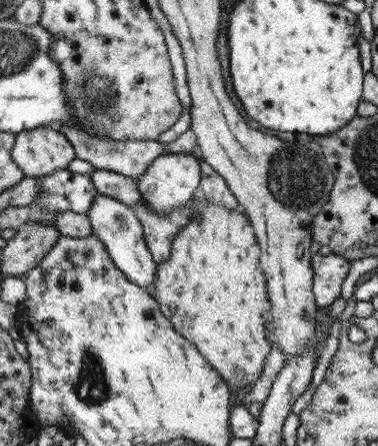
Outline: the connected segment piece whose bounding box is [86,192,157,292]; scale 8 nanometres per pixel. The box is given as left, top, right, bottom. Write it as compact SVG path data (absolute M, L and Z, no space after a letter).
M97 192L94 201L92 201L92 207L88 209L86 215L92 225L93 232L98 236L98 240L101 240L102 244L106 246L106 252L110 254L116 268L119 268L129 281L152 292L154 281L156 281L157 262L146 246L143 226L133 207L114 197Z

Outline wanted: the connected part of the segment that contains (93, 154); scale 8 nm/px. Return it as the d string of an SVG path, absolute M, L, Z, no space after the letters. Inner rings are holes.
M59 125L56 130L64 134L68 141L72 143L76 158L92 163L96 169L106 169L134 178L139 178L144 174L157 156L163 155L164 153L174 154L192 151L198 144L196 135L192 130L187 130L176 140L170 141L170 143L140 139L126 139L125 141L114 141L110 139L100 140L98 138L90 138L88 134L80 133L71 125Z

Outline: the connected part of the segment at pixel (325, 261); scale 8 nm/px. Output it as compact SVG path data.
M312 254L313 292L317 305L327 308L340 297L342 283L351 267L350 263L350 260L338 254Z

